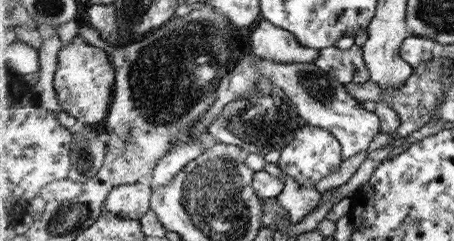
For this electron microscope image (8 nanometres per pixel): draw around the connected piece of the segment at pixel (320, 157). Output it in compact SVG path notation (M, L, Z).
M306 124L295 133L291 143L281 150L278 167L285 175L290 175L301 187L316 187L319 181L340 170L341 163L343 163L342 147L341 141L337 140L333 133L324 128Z

